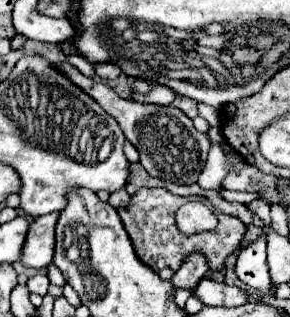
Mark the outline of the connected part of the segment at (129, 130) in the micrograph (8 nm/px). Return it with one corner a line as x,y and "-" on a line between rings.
69,62
55,64
59,70
63,70
79,88
83,88
91,98
99,102
99,106
113,116
125,138
139,150
141,156
141,166
155,178
175,182
175,184
193,184
197,182
201,170
205,168
207,162
207,152
209,152
209,136
201,134
195,130
193,122
189,116
185,116
179,108
175,106
157,106
157,104
141,104
135,100
123,100
115,94
111,86
105,82
95,82
93,78
81,74
75,66

